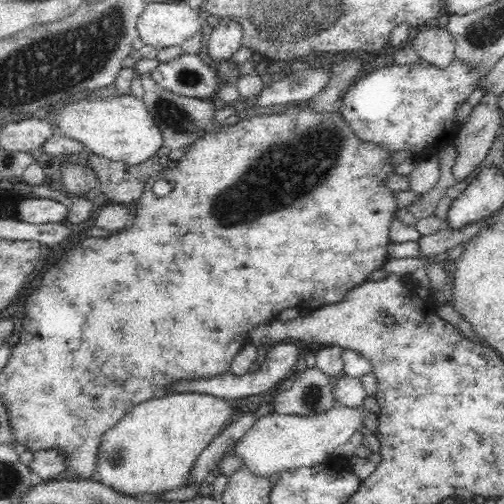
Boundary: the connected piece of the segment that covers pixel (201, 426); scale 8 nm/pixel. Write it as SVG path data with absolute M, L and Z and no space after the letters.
M198 392L174 393L152 399L127 412L116 426L102 437L97 456L98 480L108 489L127 498L160 502L159 495L189 486L189 478L198 455L231 422L230 401Z

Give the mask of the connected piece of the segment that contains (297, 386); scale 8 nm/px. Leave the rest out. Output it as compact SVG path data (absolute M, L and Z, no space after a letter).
M307 368L295 379L291 388L275 394L274 412L281 415L313 417L329 411L337 402L333 380L318 371Z

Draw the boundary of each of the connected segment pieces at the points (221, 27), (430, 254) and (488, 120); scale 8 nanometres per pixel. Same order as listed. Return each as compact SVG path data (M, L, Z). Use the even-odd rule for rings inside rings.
M222 20L205 38L203 44L214 63L228 62L241 46L242 30L234 20Z
M486 221L472 223L463 229L452 231L452 229L442 228L438 232L428 236L418 236L416 243L418 244L420 255L427 259L439 259L440 254L458 246L460 242L470 240L474 234L480 232L480 228L486 226Z
M484 89L482 92L480 101L472 108L468 121L452 142L458 147L458 160L452 169L457 181L464 180L484 161L503 122L498 106L500 94Z

